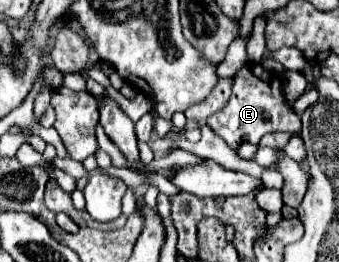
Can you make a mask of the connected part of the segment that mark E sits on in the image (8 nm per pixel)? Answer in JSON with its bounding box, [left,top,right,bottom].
[206,63,300,147]

